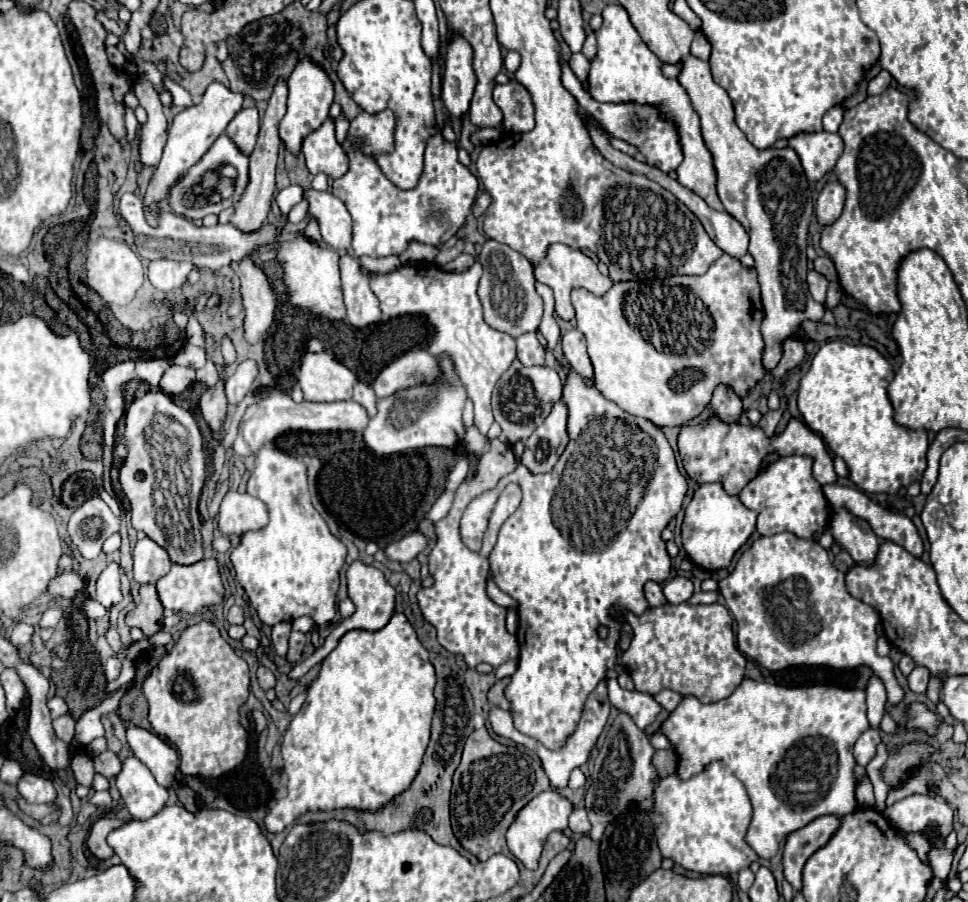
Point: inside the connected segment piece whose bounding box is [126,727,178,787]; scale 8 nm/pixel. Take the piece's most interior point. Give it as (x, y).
(162, 760)

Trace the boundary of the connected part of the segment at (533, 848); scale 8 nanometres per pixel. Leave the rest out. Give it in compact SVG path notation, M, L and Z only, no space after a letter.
M542 791L536 795L526 807L522 807L512 825L506 831L506 843L510 853L526 867L526 869L538 869L538 861L544 849L544 841L552 831L564 831L568 827L568 815L572 813L572 803L562 797L558 791Z

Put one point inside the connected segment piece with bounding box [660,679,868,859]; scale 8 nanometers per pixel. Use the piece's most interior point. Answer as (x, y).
(791, 747)

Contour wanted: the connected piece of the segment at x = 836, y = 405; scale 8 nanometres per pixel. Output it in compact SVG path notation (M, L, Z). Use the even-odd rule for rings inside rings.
M828 341L824 343L812 359L808 373L800 379L798 389L798 409L802 413L804 423L824 437L828 449L840 455L848 469L850 481L856 483L858 489L868 493L888 493L894 495L898 489L920 481L926 469L926 451L928 451L928 433L926 431L910 431L894 423L892 403L886 395L888 385L892 383L894 371L892 365L868 345L850 345L846 341Z

